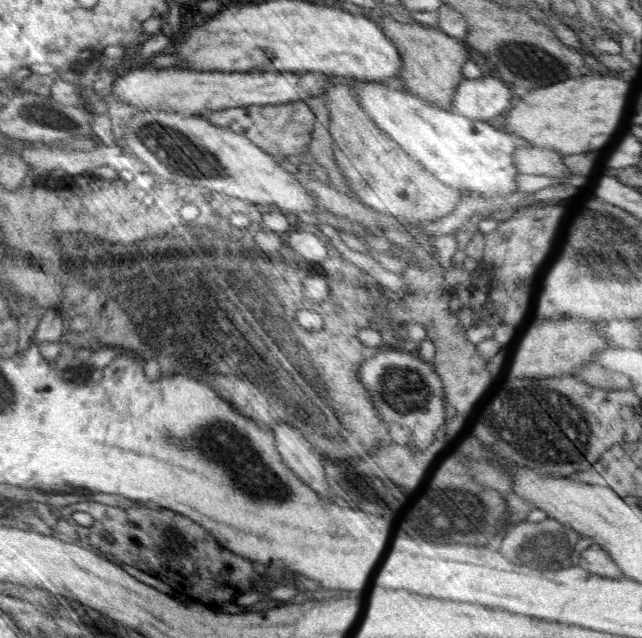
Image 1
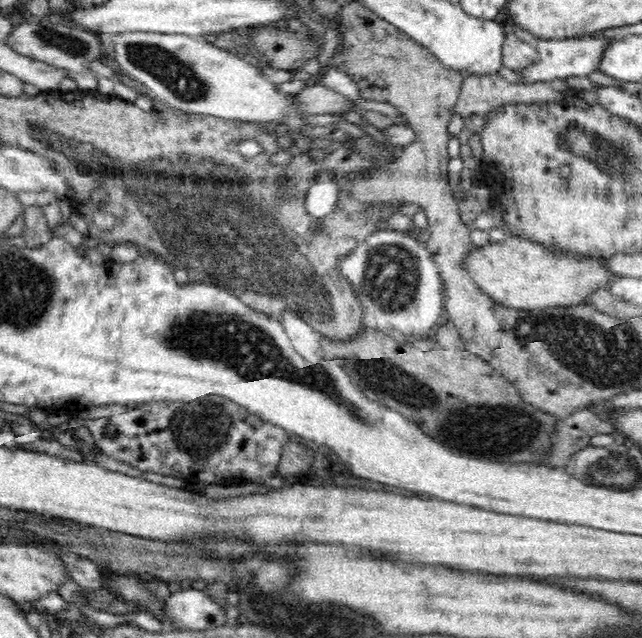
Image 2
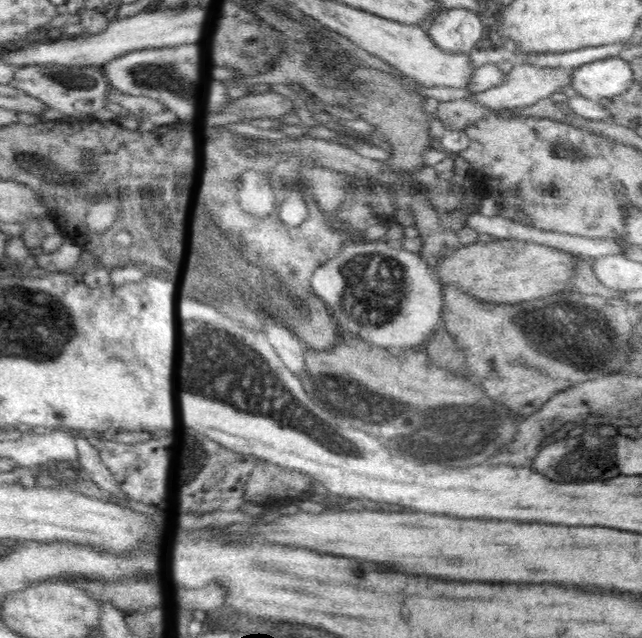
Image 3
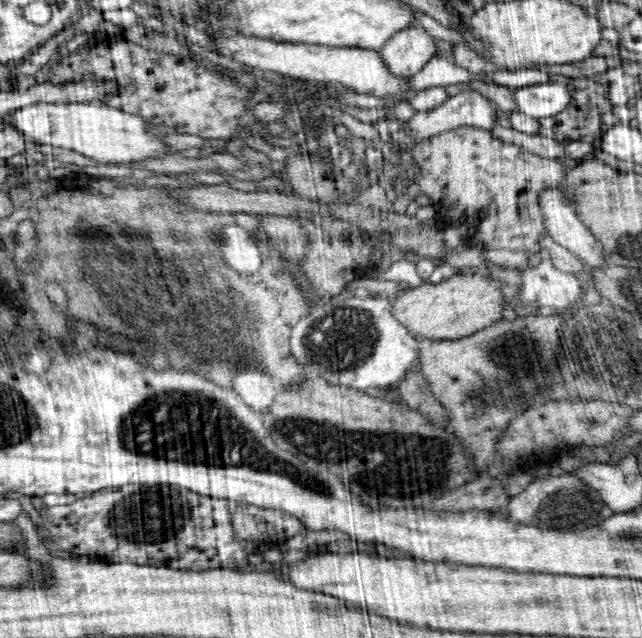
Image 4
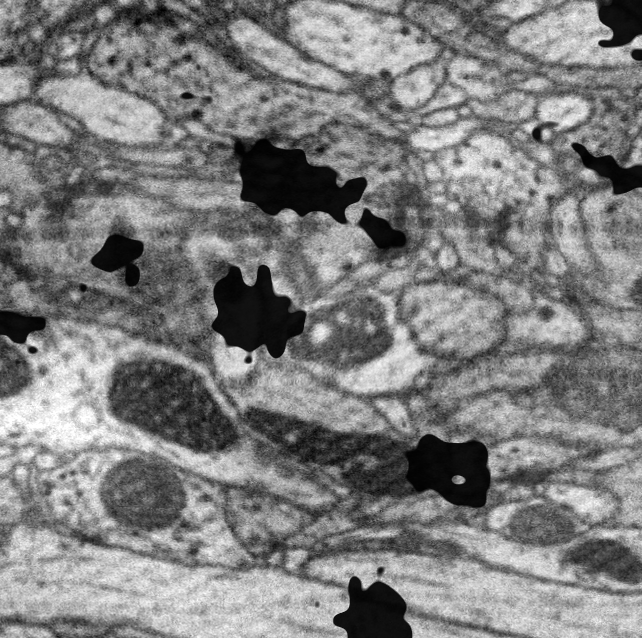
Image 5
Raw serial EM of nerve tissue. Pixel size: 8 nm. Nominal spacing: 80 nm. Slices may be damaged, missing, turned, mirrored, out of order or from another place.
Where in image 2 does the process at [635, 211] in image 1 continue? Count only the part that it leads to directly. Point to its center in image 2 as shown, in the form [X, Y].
[617, 101]

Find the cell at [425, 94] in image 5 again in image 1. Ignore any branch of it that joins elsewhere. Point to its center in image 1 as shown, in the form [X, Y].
[483, 99]

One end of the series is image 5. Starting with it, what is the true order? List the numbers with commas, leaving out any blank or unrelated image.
5, 4, 3, 2, 1

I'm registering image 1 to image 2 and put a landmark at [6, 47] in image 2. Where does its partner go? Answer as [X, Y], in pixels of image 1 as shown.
[6, 126]

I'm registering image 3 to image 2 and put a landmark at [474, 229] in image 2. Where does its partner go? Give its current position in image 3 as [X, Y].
[462, 234]

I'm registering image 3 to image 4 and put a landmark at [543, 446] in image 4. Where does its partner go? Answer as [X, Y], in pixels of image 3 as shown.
[572, 415]

